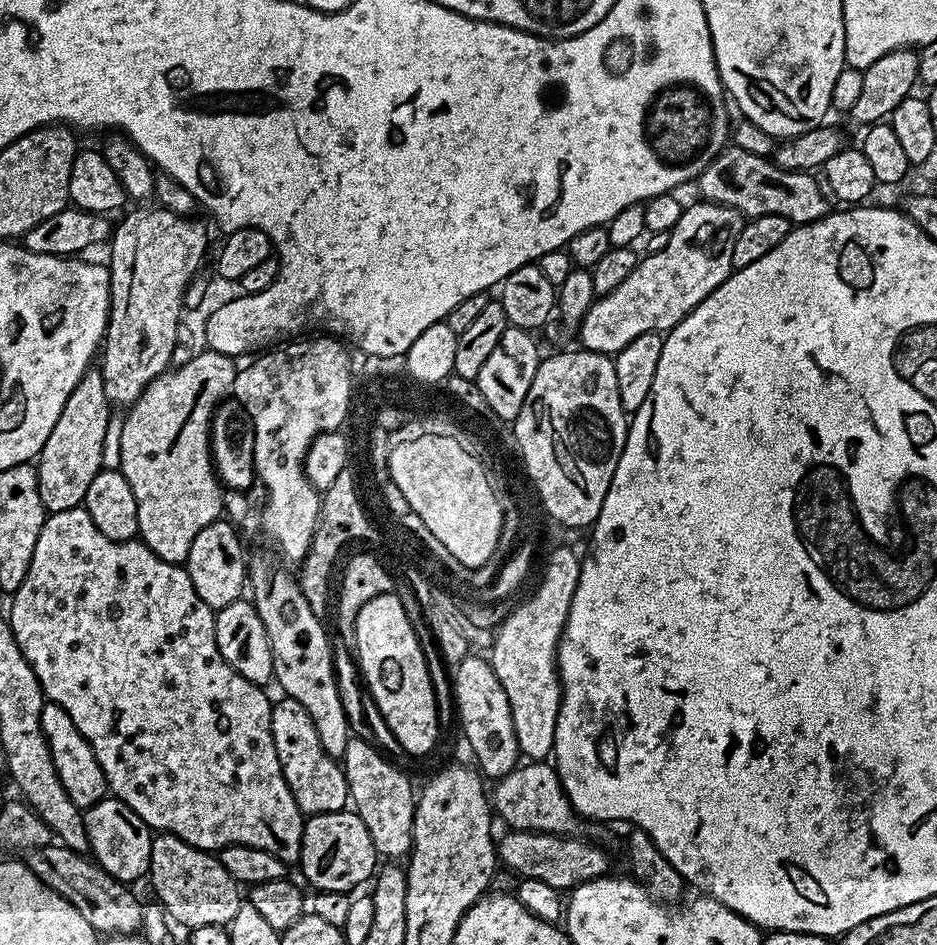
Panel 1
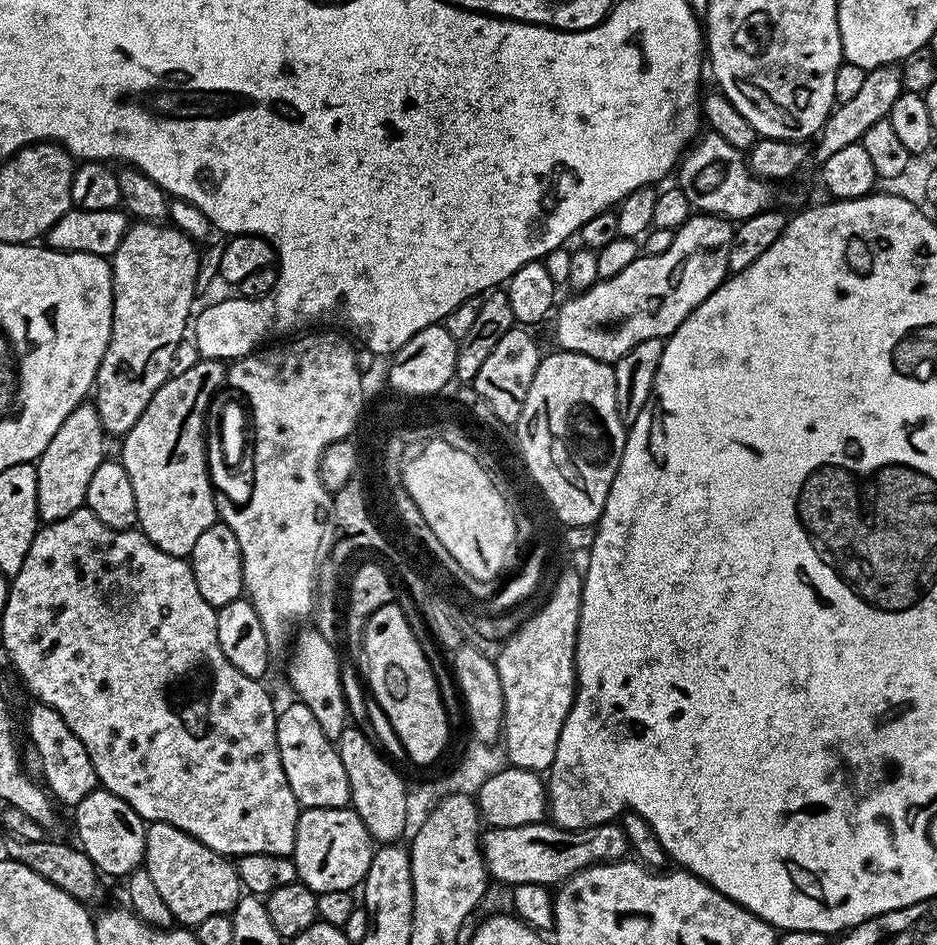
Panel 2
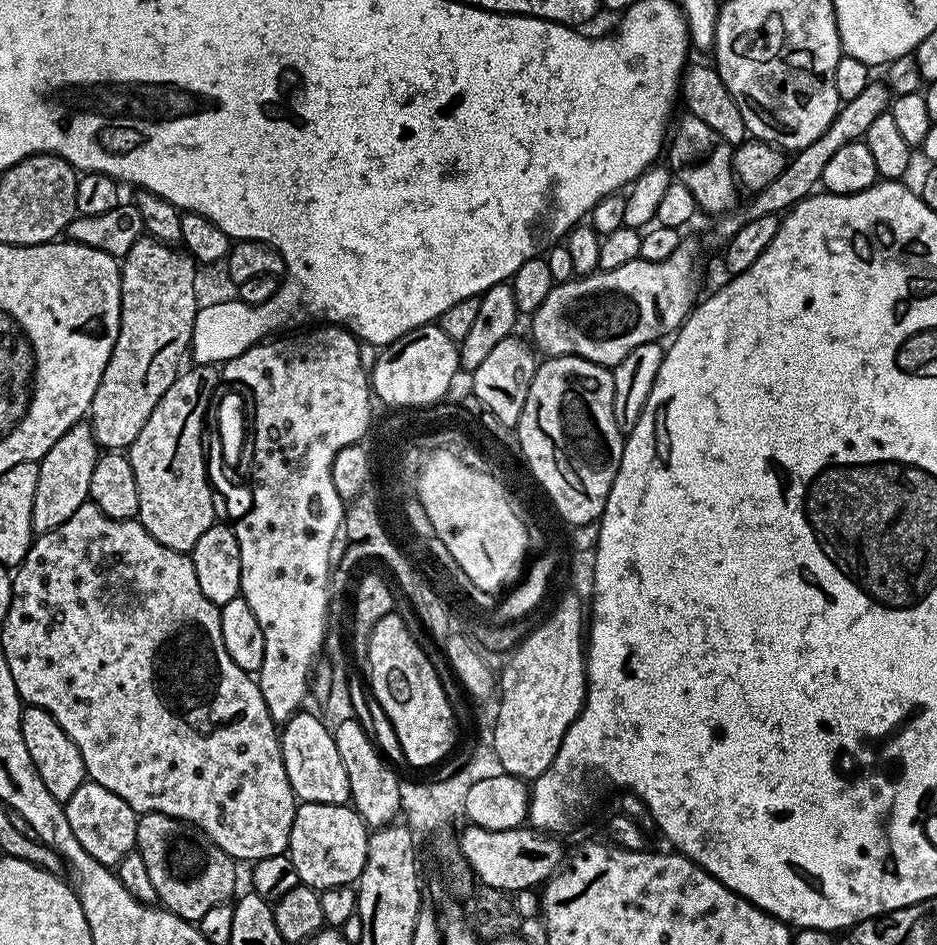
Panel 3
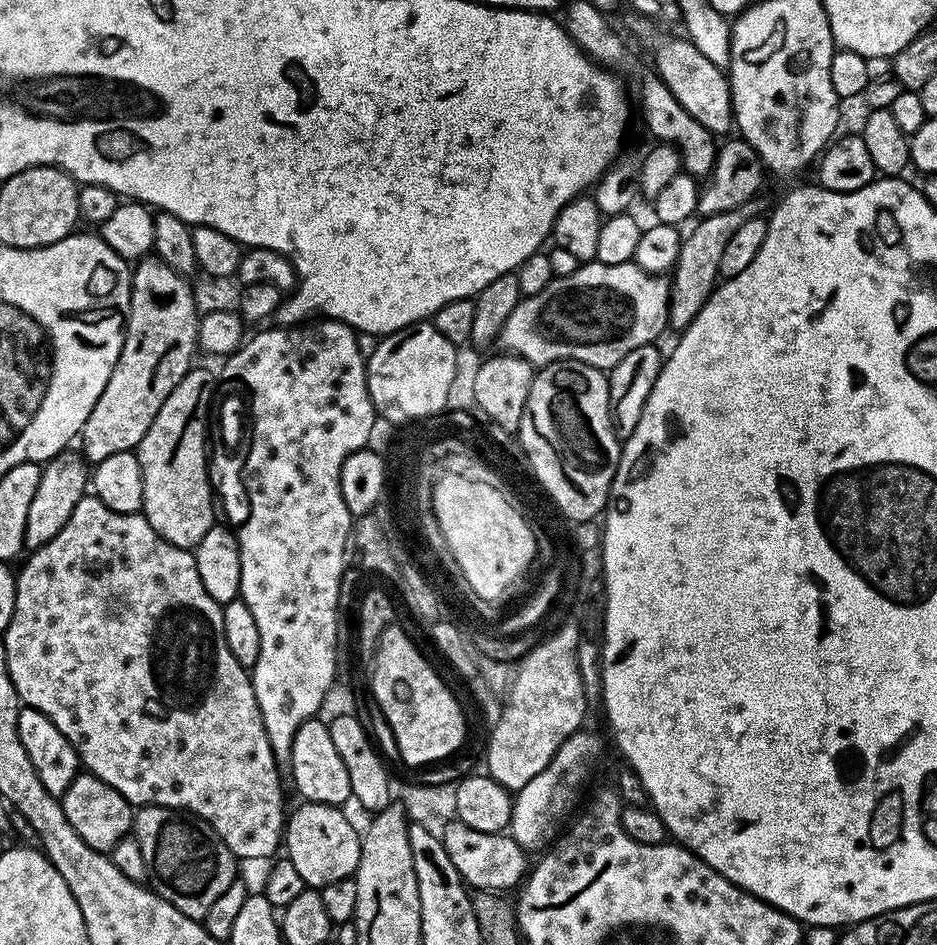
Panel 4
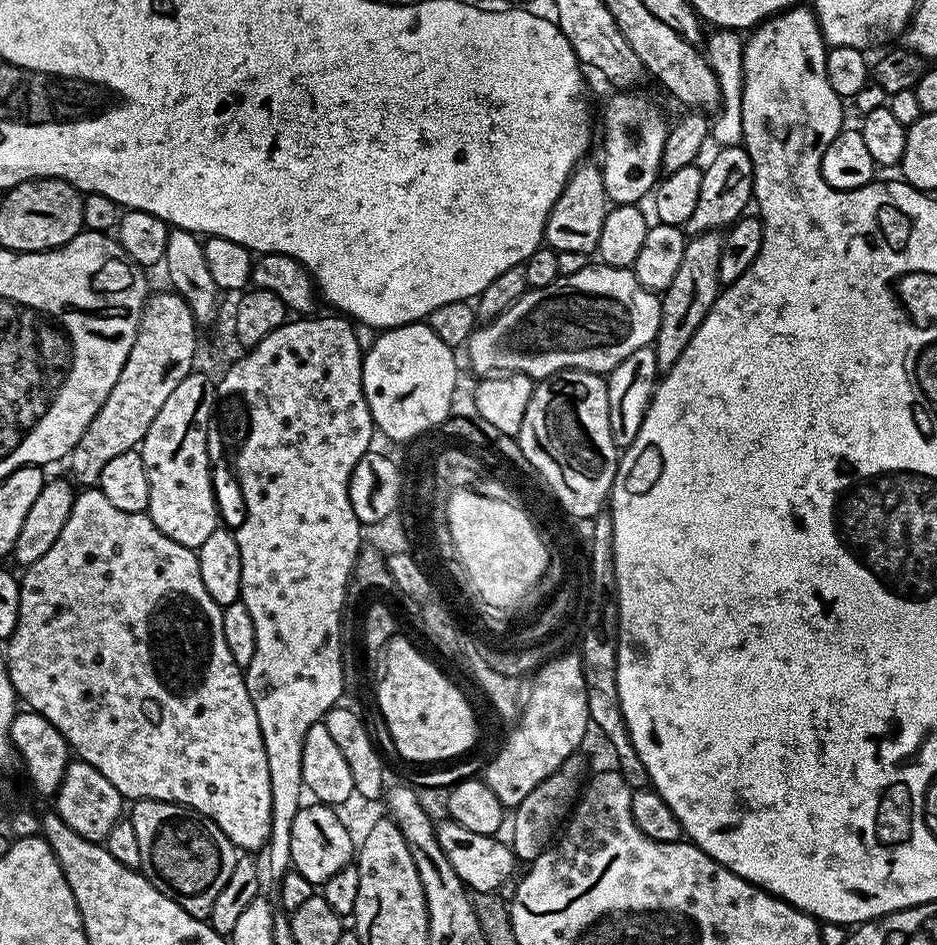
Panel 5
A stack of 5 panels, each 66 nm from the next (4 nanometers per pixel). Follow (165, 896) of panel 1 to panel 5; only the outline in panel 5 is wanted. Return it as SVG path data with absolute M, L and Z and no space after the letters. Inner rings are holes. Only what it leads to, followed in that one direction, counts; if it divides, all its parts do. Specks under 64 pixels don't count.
M137 800L131 805L130 819L142 854L139 871L166 898L178 902L186 914L207 920L214 898L222 894L222 886L234 874L238 849L218 830L210 818L186 804L171 804L161 800Z

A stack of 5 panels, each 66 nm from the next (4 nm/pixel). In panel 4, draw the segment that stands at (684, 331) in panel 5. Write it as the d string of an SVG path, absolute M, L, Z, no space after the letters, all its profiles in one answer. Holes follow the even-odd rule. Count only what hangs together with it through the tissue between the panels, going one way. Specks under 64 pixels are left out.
M759 199L742 202L742 206L734 210L697 219L691 225L692 233L683 237L674 273L670 278L669 329L683 330L690 326L690 322L694 322L694 318L698 318L702 306L712 297L712 289L717 287L721 279L720 263L724 247L730 242L731 236L741 228L742 222L750 222L750 218L761 215L760 203Z

